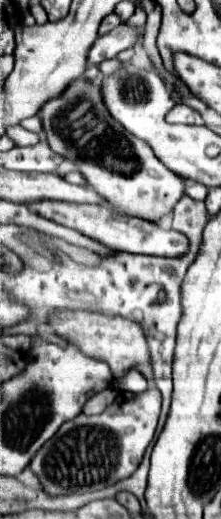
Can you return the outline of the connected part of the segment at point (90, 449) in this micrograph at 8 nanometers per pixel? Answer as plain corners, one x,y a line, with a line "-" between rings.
150,387
144,393
120,391
114,403
110,403
100,415
80,413
66,421
58,433
40,447
30,461
30,469
38,475
44,491
54,495
84,493
116,485
138,469
146,447
154,439
160,407
162,397
156,387

